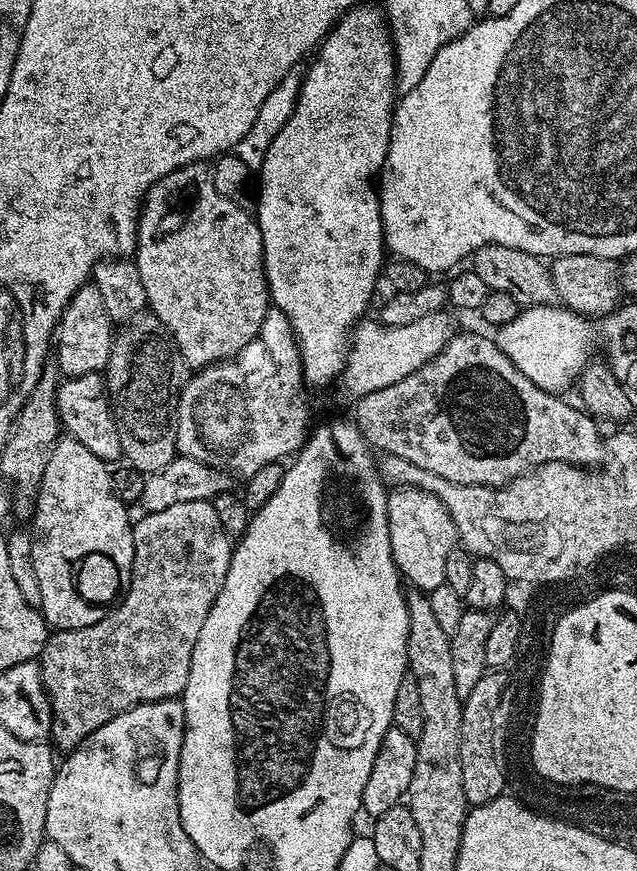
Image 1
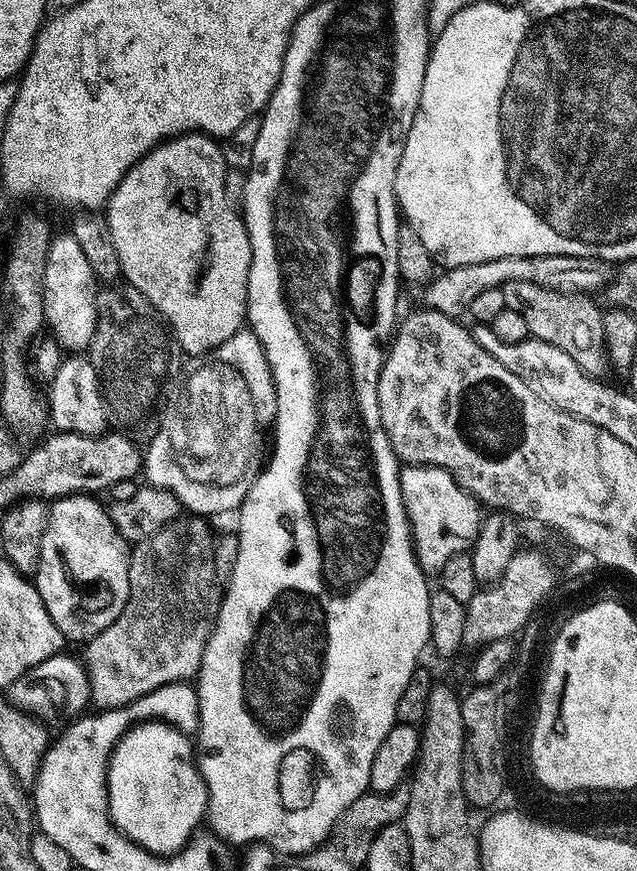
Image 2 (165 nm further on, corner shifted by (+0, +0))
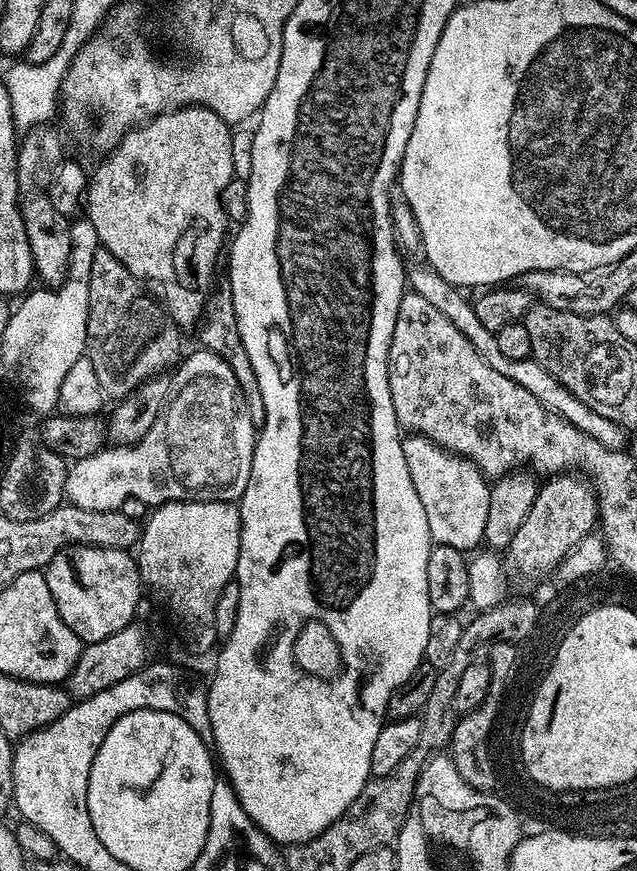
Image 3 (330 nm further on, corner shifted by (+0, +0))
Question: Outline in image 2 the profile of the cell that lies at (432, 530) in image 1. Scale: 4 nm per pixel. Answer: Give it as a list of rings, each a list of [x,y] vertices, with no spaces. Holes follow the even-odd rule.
[[[427,464],[401,467],[400,489],[404,509],[408,511],[408,523],[412,525],[416,561],[425,573],[439,574],[450,558],[468,552],[478,538],[481,505],[445,468],[433,468]]]

